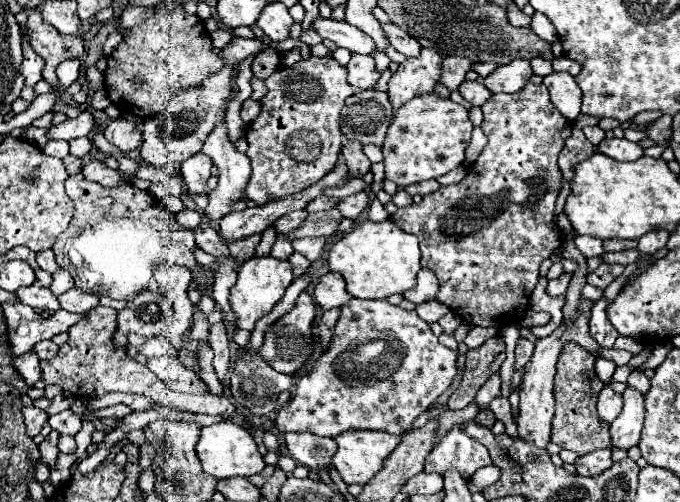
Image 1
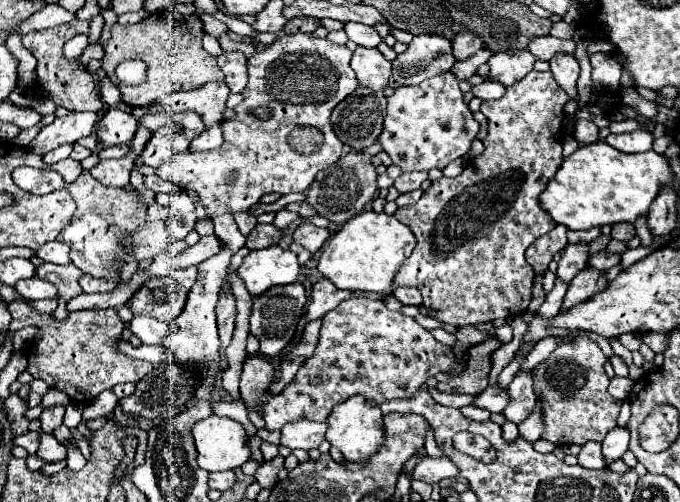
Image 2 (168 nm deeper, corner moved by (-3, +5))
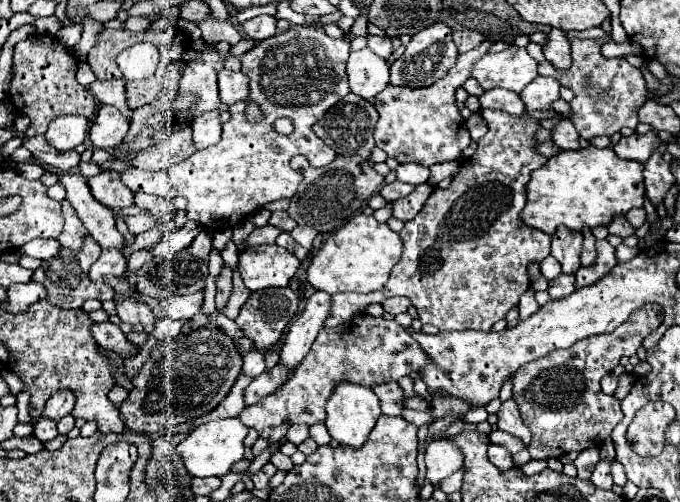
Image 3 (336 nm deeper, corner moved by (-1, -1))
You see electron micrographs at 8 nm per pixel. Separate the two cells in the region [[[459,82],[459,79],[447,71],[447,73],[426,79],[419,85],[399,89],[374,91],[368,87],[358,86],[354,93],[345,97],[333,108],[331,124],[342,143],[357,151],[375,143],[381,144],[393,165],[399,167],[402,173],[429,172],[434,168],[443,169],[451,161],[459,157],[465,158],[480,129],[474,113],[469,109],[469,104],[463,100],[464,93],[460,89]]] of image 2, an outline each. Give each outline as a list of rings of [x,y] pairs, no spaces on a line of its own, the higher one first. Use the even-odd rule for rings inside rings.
[[[447,71],[419,85],[387,89],[387,113],[379,144],[402,173],[443,169],[470,151],[480,125],[463,100],[459,82]]]
[[[358,86],[354,93],[345,97],[332,110],[331,124],[342,143],[357,151],[367,146],[379,143],[379,135],[383,132],[383,122],[386,117],[386,91],[374,91],[368,87]]]

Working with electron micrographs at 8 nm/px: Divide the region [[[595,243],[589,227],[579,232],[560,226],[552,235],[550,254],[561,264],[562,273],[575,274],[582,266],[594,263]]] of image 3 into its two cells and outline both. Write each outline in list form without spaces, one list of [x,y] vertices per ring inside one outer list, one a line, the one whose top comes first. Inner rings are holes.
[[[560,226],[551,238],[551,255],[561,264],[562,273],[575,274],[582,265],[580,253],[583,244],[582,232]]]
[[[583,227],[583,244],[580,253],[580,263],[582,266],[588,266],[589,264],[594,263],[596,258],[596,239],[591,233],[591,228]]]

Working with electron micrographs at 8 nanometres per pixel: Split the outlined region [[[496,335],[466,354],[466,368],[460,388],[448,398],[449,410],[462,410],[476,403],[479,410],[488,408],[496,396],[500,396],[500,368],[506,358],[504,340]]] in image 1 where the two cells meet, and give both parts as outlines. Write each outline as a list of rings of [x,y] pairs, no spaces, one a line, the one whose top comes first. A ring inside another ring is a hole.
[[[496,335],[474,350],[466,354],[466,368],[460,382],[460,388],[448,398],[449,410],[462,410],[473,403],[479,388],[489,380],[492,374],[500,373],[500,368],[506,358],[504,340]]]
[[[492,374],[489,380],[487,380],[486,383],[479,388],[473,400],[473,403],[476,403],[476,406],[479,407],[479,410],[488,408],[488,404],[490,404],[492,399],[496,398],[496,396],[500,396],[500,383],[500,374]]]

